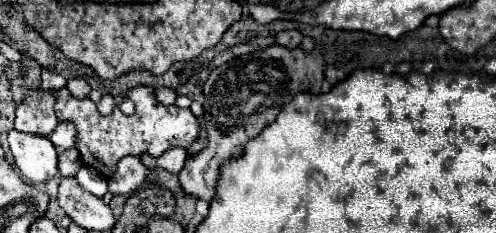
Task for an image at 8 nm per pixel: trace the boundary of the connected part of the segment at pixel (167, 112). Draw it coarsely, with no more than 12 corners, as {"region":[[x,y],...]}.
{"region":[[134,87],[136,111],[102,115],[54,92],[58,122],[78,129],[86,165],[112,177],[126,155],[160,157],[196,137],[190,109]]}

